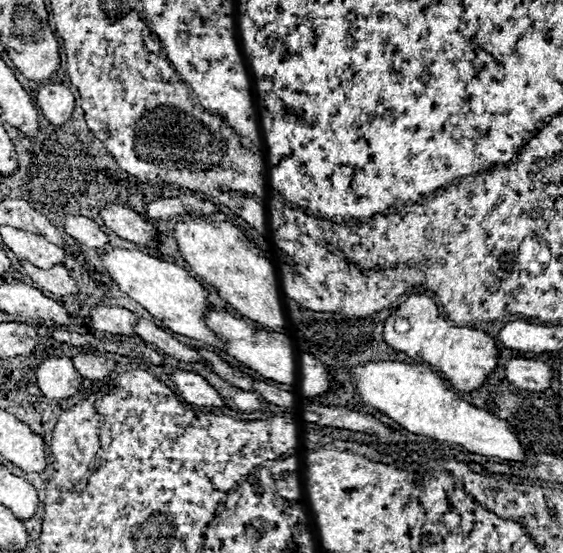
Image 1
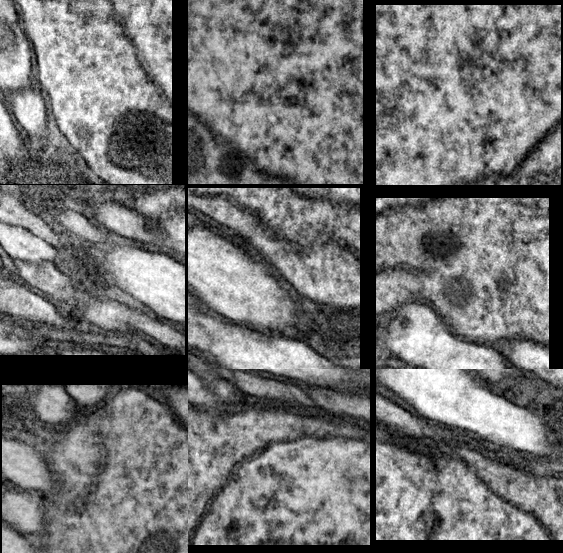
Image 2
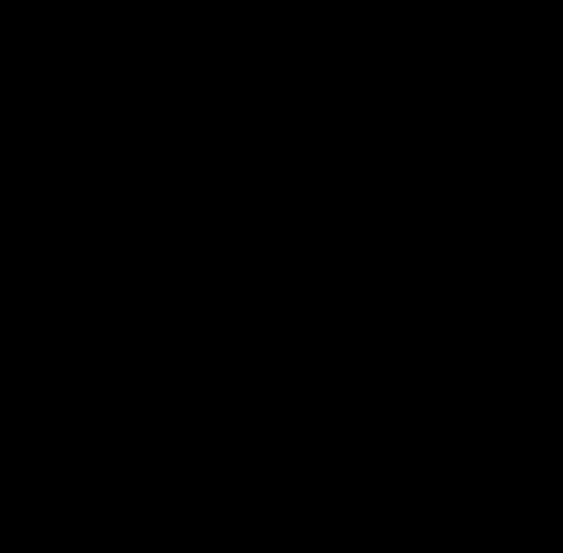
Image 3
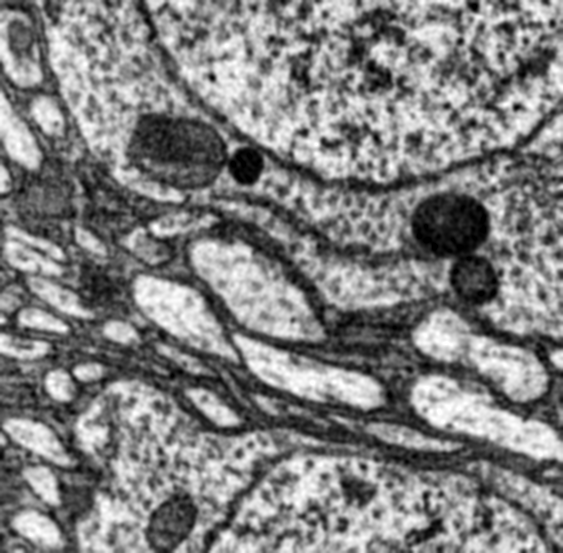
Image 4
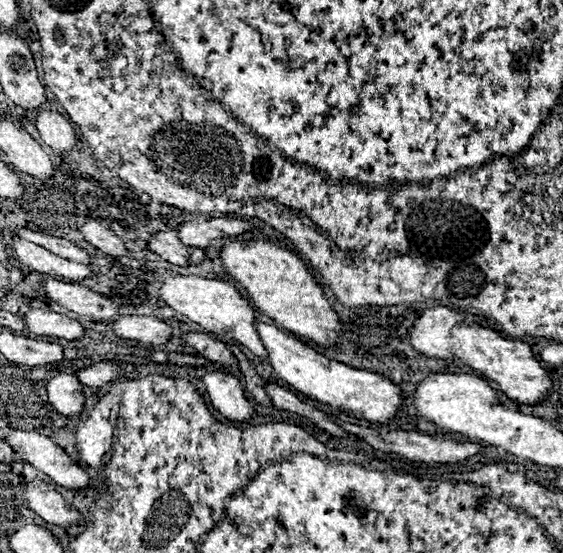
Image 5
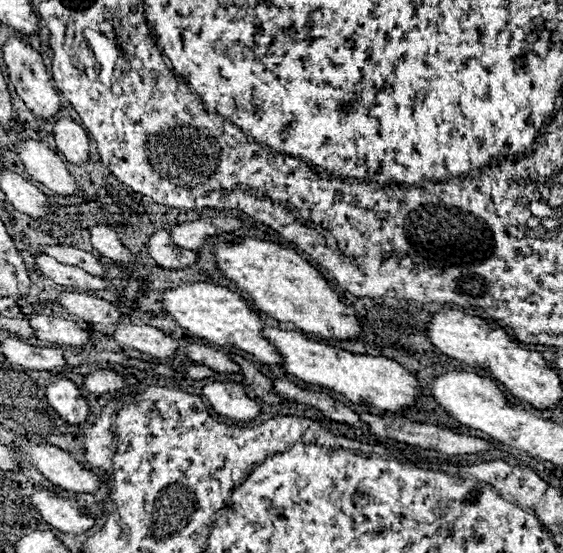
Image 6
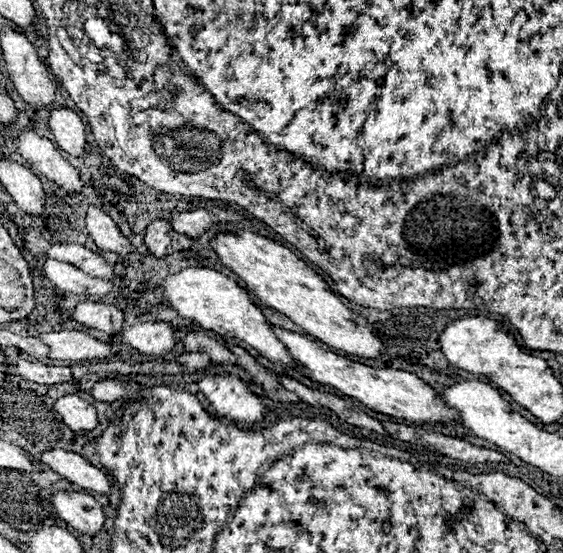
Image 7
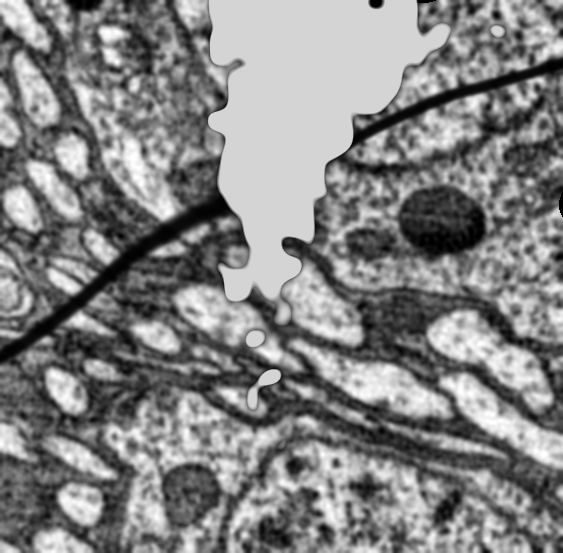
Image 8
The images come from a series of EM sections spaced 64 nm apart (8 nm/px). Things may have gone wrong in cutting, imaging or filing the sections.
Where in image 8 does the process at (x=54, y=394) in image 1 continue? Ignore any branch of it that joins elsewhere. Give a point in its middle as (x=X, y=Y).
(x=69, y=394)

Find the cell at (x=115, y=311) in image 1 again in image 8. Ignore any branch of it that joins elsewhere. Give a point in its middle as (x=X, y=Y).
(x=157, y=335)

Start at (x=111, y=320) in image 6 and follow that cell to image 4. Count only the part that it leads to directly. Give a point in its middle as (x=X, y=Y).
(x=63, y=299)

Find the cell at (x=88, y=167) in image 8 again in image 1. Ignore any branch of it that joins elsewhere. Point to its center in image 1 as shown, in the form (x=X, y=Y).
(x=57, y=103)

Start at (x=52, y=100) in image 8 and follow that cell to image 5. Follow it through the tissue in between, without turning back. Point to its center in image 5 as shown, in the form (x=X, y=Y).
(x=15, y=66)

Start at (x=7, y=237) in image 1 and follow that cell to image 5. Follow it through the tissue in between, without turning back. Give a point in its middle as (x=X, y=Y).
(x=31, y=255)

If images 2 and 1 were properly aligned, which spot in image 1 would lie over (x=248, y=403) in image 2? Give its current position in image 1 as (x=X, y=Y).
(x=276, y=413)

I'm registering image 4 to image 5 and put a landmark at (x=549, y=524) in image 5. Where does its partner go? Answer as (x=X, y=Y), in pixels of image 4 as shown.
(x=539, y=513)

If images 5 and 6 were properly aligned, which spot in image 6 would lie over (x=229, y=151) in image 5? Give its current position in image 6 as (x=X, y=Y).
(x=206, y=147)

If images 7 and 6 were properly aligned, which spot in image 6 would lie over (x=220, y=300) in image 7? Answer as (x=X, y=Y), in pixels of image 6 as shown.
(x=233, y=318)

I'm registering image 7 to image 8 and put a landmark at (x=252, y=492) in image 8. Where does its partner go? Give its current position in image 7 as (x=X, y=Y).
(x=246, y=512)

